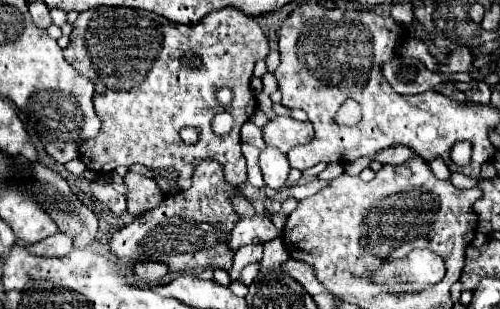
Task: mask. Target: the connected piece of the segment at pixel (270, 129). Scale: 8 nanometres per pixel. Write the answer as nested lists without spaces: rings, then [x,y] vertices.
[[[277,117],[265,125],[263,139],[281,153],[289,153],[289,149],[295,145],[303,145],[313,139],[313,125],[295,121],[291,117]]]

